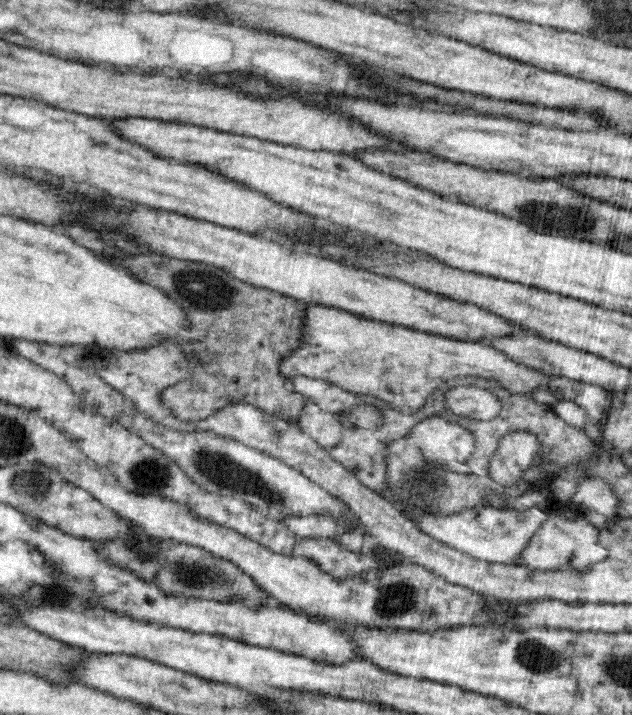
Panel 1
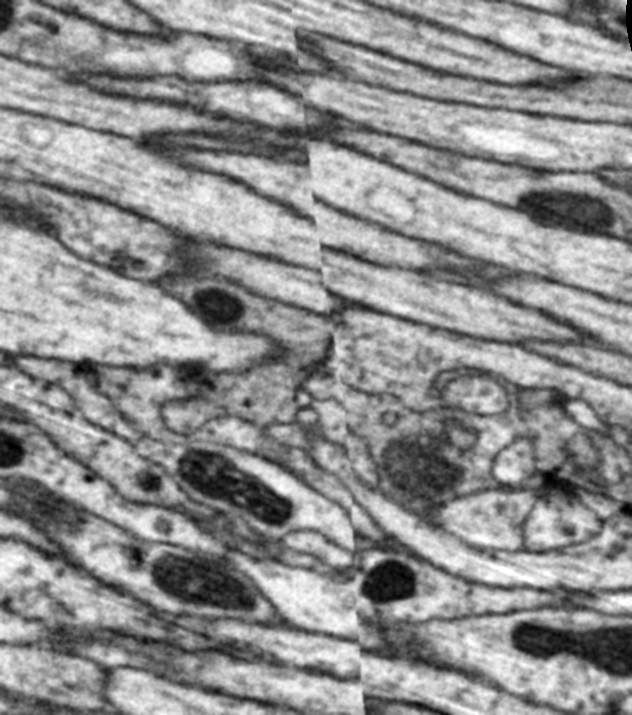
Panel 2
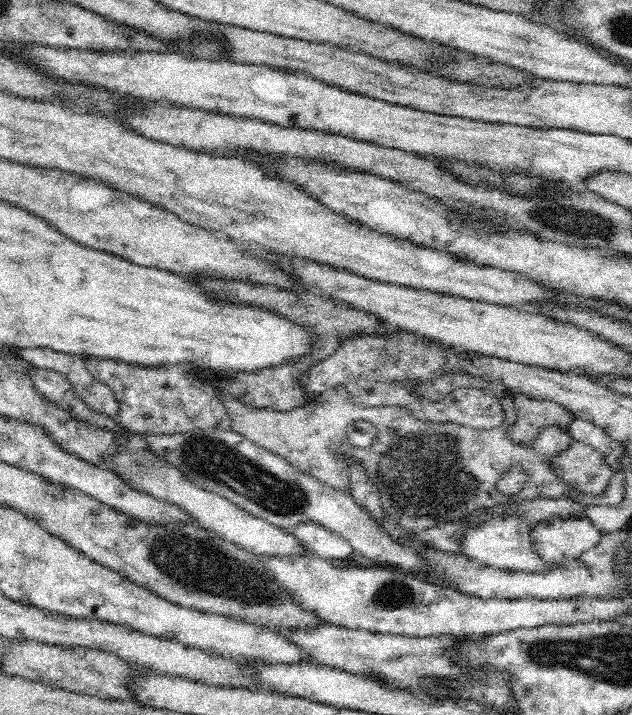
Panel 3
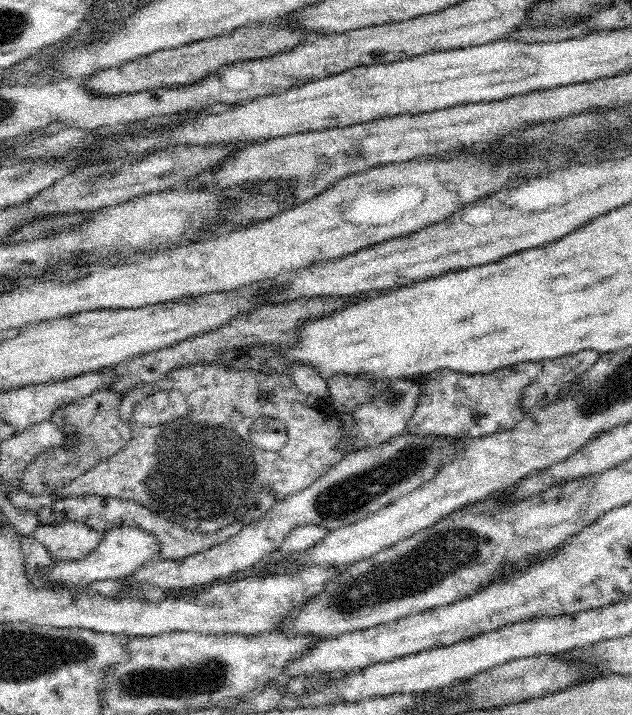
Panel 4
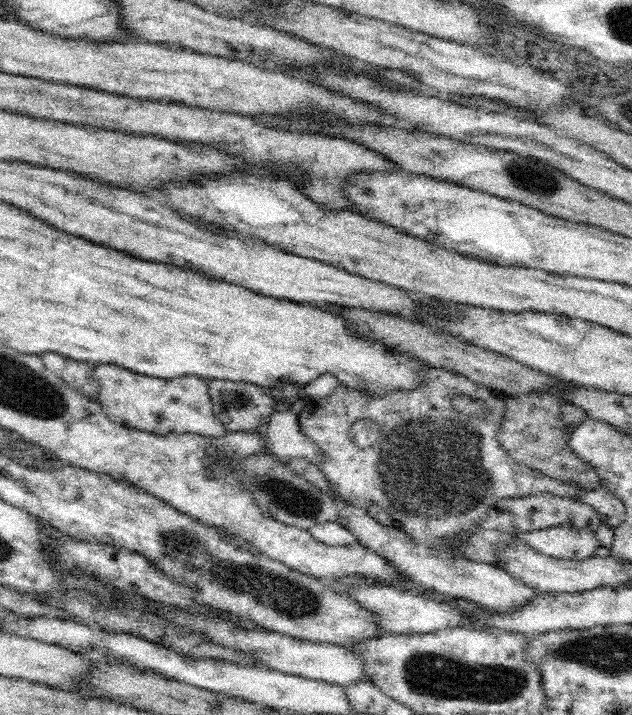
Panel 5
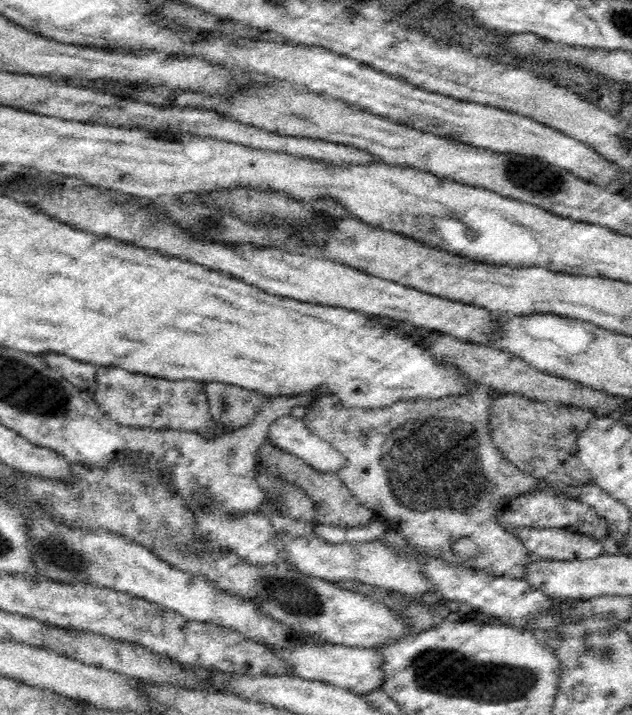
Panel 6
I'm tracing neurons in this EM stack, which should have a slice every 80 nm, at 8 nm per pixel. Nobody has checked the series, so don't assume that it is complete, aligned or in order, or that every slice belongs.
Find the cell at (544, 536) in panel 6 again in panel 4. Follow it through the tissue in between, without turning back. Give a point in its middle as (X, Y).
(68, 541)

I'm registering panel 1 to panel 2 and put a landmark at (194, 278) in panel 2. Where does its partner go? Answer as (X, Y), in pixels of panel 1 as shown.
(184, 261)

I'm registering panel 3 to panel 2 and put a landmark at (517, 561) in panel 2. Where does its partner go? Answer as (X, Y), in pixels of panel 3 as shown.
(518, 574)

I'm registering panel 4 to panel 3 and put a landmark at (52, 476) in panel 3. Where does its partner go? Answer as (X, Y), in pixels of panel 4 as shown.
(579, 476)

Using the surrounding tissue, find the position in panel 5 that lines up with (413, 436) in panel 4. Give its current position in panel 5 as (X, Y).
(218, 436)

